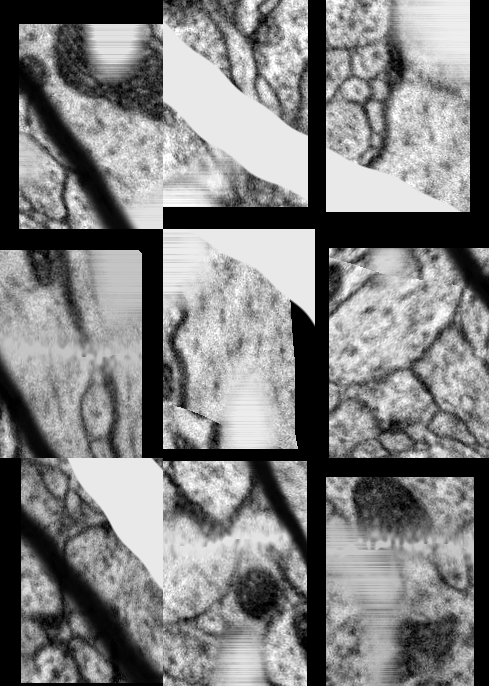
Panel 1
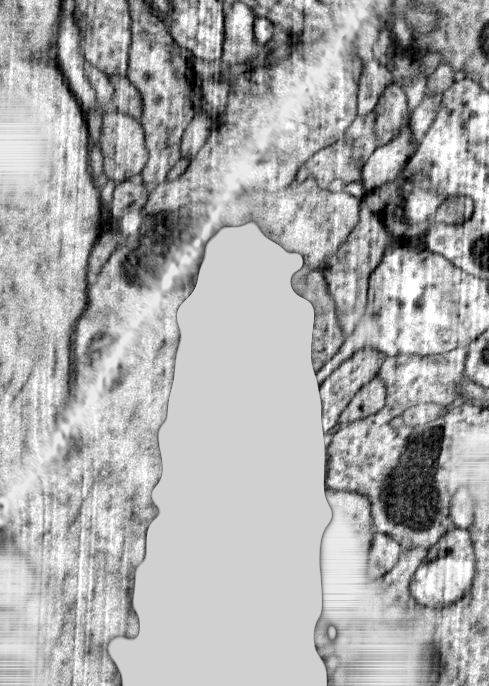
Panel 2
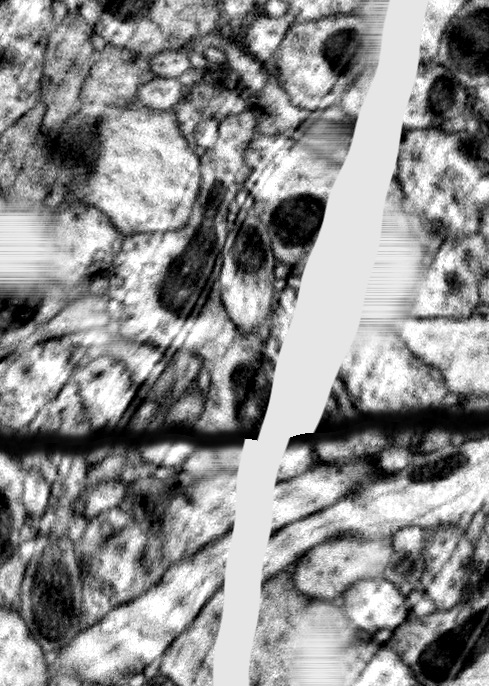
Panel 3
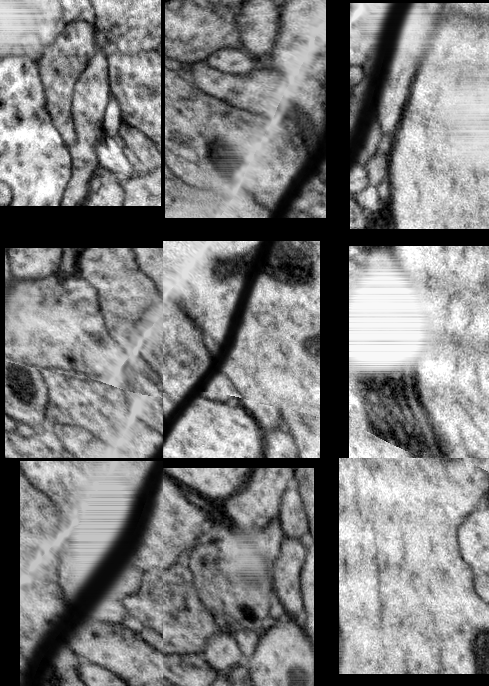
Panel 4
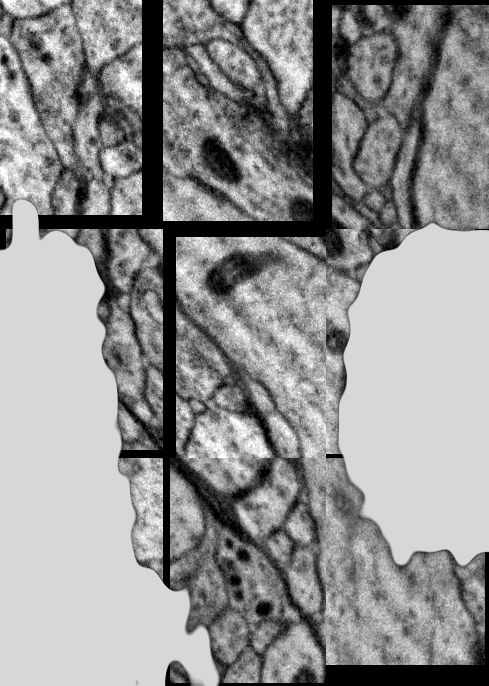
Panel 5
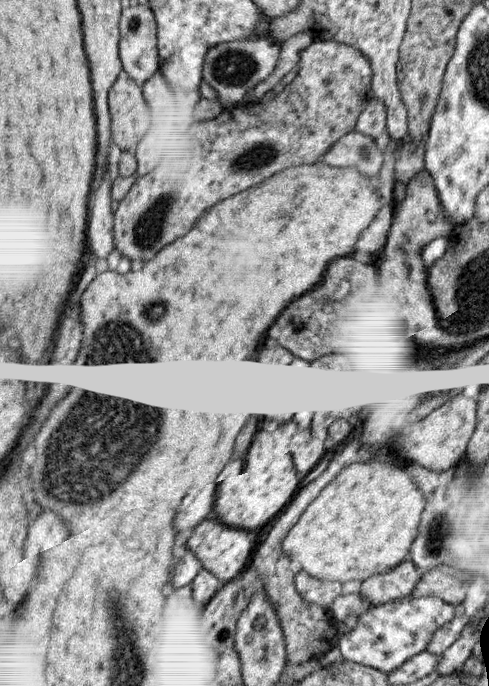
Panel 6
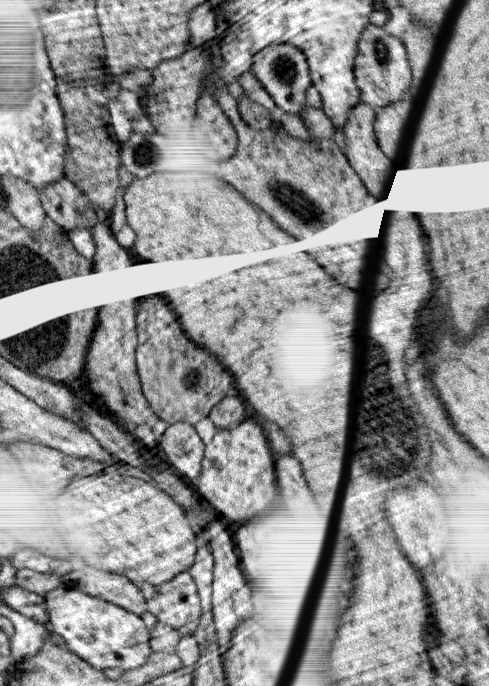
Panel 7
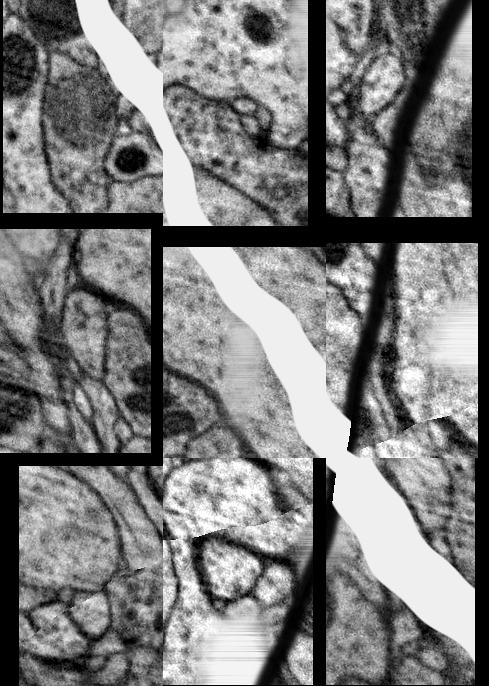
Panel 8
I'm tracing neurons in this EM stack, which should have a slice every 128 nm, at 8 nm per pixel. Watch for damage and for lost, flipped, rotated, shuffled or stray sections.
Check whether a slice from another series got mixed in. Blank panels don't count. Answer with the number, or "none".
3

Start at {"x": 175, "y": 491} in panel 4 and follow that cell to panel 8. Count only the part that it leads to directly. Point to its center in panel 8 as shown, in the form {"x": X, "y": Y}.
{"x": 46, "y": 529}

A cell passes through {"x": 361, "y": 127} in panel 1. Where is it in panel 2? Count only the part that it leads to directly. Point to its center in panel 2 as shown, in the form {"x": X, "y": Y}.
{"x": 124, "y": 149}

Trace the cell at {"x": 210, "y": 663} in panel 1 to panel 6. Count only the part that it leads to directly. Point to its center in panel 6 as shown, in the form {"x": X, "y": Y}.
{"x": 309, "y": 629}

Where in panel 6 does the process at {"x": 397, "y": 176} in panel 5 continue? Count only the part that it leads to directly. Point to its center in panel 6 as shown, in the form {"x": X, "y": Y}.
{"x": 102, "y": 234}

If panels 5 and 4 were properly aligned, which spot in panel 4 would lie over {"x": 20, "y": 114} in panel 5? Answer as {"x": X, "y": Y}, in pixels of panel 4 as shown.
{"x": 36, "y": 120}

